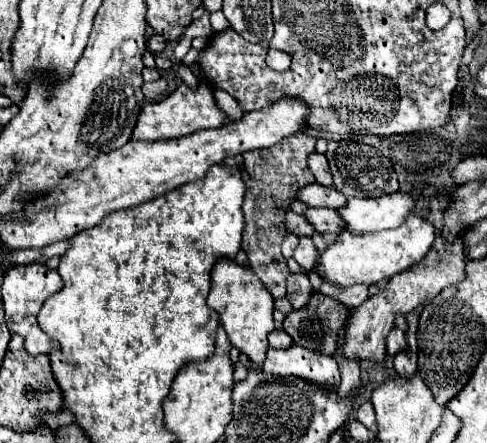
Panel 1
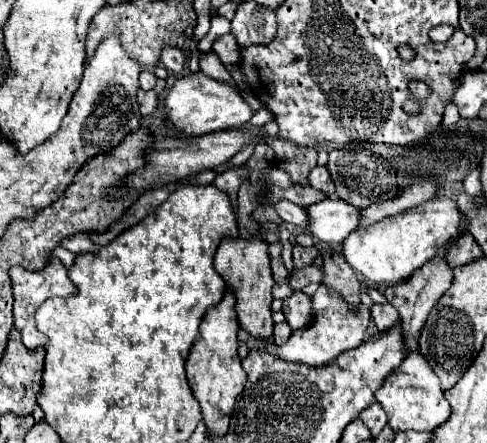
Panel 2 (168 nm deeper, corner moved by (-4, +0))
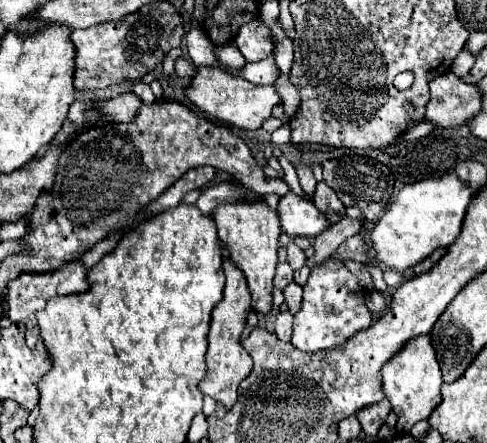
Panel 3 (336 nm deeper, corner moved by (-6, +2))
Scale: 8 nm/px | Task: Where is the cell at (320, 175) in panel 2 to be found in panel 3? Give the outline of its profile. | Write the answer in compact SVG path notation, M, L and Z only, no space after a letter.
M319 181L319 183L317 183L317 189L315 189L315 193L313 193L313 203L315 203L323 213L327 213L333 223L337 223L339 219L345 217L345 205L337 199L335 191L333 191L325 181Z

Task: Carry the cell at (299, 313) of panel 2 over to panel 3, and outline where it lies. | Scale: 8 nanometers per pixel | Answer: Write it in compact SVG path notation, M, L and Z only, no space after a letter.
M289 283L283 289L283 293L285 293L285 303L289 305L289 311L295 315L299 311L299 307L301 307L301 285Z

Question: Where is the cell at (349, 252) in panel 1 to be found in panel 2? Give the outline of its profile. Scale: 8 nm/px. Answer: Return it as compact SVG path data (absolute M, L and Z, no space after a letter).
M435 195L417 207L397 213L397 217L385 217L375 225L353 231L343 243L343 253L347 263L365 281L377 285L395 285L409 279L413 271L417 271L435 257L439 247L443 247L449 239L457 237L459 223L461 211L457 209L457 203L445 195Z

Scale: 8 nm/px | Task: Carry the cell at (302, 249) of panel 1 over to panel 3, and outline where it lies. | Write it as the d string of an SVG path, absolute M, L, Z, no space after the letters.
M293 241L287 245L287 263L291 265L291 269L301 269L307 263L307 255L303 253L303 249L299 249Z

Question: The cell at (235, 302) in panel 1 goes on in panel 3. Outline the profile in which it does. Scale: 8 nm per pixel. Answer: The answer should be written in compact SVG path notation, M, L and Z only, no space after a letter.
M235 203L235 205L219 205L213 211L217 233L221 243L229 249L231 261L243 271L247 279L247 287L251 293L251 309L255 313L269 315L273 309L273 275L277 267L277 237L281 233L277 213L263 203Z

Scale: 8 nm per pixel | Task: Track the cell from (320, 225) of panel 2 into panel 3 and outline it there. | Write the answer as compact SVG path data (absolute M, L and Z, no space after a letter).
M295 193L283 195L279 201L279 219L281 227L289 235L301 235L313 239L327 231L333 223L323 215L311 201L301 199Z

